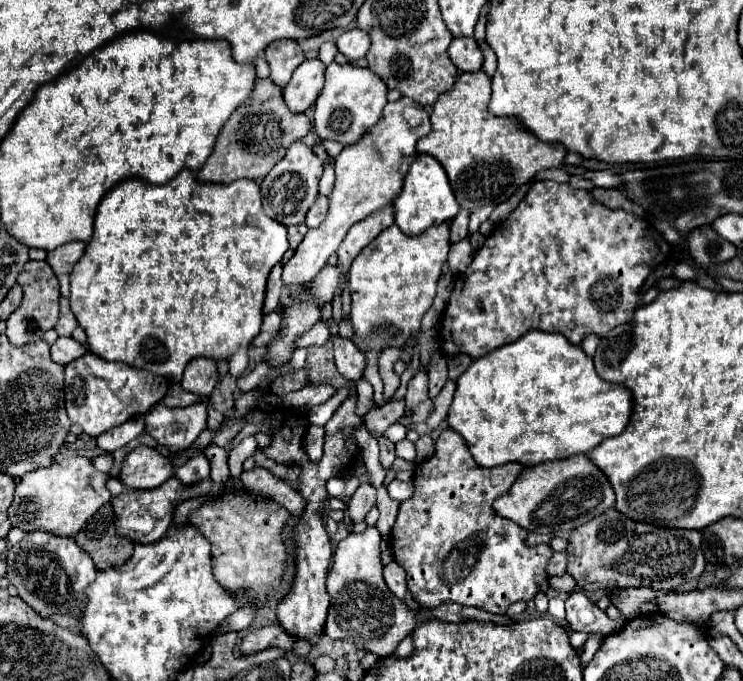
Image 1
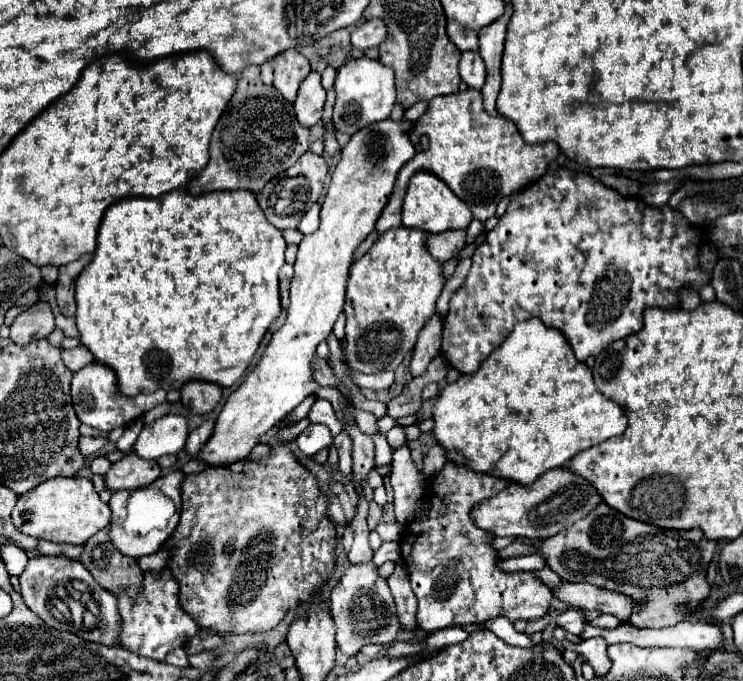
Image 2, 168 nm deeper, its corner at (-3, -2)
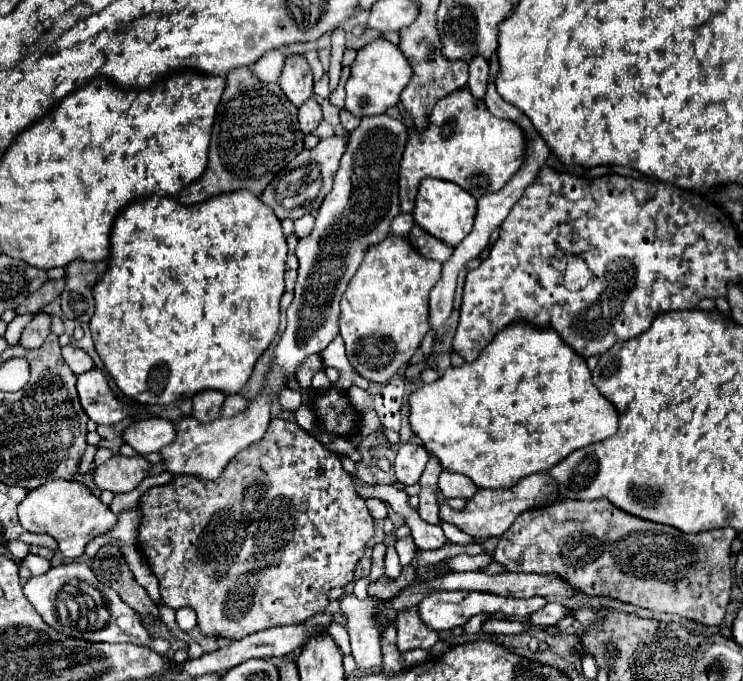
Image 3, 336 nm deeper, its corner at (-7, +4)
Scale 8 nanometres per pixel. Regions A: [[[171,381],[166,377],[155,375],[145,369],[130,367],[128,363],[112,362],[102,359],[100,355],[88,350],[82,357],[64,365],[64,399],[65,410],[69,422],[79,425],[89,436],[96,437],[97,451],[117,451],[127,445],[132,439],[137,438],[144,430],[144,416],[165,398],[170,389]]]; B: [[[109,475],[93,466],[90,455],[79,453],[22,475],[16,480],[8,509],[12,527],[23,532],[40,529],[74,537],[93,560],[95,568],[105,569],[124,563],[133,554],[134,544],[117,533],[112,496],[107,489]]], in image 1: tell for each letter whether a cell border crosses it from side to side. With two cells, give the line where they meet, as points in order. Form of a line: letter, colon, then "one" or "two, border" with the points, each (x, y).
A: two, border (144, 415), (136, 414), (125, 422), (105, 430), (96, 438)
B: two, border (111, 500), (105, 502), (73, 536)

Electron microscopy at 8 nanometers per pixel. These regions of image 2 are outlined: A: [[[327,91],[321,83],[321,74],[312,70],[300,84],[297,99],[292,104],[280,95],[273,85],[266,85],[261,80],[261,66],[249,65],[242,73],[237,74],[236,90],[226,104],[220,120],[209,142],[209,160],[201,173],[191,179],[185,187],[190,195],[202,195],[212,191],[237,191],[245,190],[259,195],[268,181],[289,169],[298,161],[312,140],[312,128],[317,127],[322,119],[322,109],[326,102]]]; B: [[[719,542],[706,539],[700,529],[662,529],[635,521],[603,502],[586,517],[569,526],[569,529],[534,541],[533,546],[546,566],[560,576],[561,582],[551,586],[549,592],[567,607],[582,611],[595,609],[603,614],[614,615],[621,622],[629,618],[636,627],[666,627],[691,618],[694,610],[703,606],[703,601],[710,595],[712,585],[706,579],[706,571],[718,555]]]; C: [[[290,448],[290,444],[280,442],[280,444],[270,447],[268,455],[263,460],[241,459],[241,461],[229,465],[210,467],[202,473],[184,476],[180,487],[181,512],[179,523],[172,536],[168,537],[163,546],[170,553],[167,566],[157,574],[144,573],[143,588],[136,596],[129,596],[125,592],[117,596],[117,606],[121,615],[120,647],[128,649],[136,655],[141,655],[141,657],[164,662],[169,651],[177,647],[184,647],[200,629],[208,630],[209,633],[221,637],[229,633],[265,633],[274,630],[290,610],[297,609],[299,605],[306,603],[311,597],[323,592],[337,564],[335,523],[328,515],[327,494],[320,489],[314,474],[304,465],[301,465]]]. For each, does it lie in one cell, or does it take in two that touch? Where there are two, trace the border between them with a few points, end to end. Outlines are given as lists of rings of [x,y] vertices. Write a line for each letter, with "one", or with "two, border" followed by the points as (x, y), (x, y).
A: two, border (293, 104), (295, 118), (304, 127), (311, 129)
B: two, border (561, 580), (588, 582), (608, 591), (621, 592), (634, 605), (628, 615), (629, 617)
C: two, border (166, 566), (178, 587), (179, 605), (200, 628)

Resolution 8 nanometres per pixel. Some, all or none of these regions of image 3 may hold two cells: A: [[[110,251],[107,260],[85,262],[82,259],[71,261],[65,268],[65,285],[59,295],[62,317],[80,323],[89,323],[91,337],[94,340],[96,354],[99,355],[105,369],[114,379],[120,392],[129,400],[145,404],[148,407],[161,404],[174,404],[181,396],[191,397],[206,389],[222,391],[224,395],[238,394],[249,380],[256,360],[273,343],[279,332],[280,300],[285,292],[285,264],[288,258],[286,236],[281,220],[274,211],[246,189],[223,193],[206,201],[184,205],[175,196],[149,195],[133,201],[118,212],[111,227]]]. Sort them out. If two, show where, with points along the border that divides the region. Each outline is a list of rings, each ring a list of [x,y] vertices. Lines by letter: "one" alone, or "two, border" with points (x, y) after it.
A: two, border (107, 260), (103, 273), (91, 288), (94, 310), (89, 322)

